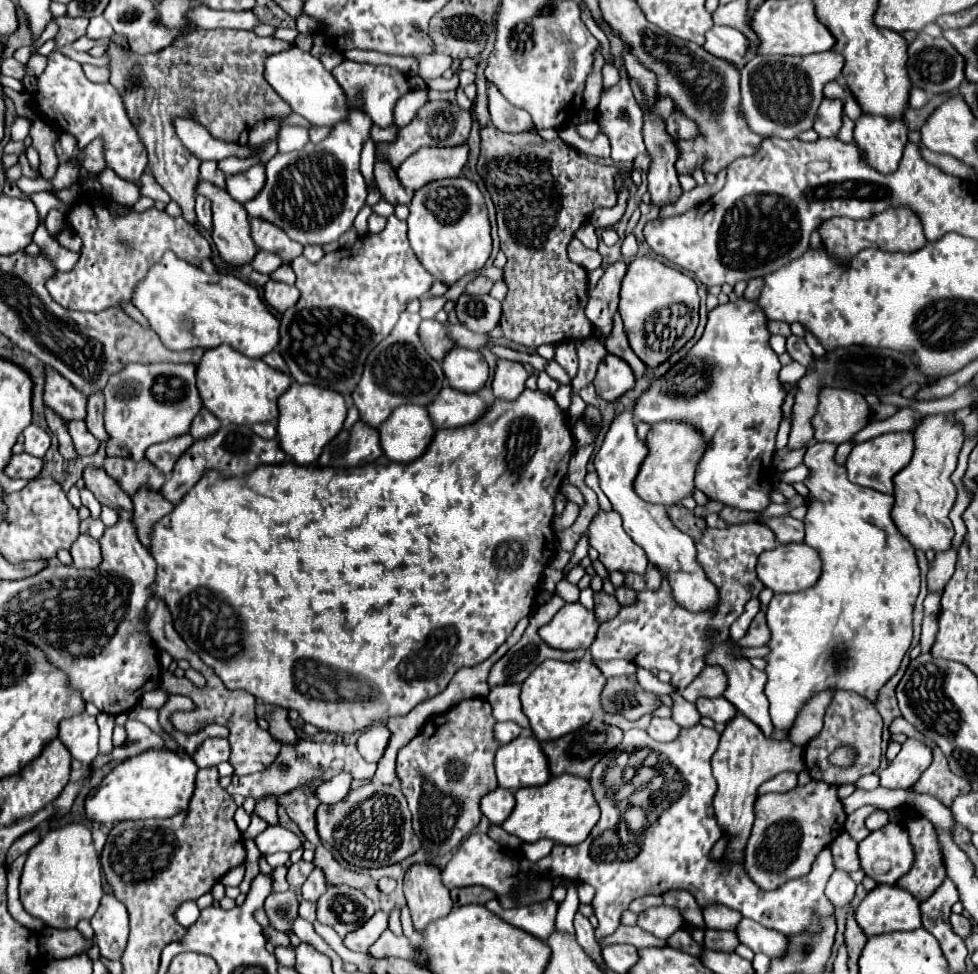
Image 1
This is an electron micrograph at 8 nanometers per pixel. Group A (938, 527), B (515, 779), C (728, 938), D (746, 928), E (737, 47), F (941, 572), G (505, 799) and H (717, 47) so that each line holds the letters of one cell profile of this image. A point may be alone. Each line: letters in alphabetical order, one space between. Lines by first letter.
A
B
C
D
E H
F
G

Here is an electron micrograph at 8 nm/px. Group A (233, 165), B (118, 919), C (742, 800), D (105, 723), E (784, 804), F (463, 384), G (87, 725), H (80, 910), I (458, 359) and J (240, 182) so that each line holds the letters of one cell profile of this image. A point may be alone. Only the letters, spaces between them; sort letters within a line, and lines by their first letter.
A
B
C
D
E
F I
G
H
J

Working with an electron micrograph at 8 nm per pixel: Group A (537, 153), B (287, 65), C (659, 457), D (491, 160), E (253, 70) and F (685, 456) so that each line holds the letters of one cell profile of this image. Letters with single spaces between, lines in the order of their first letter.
A D
B
C F
E

